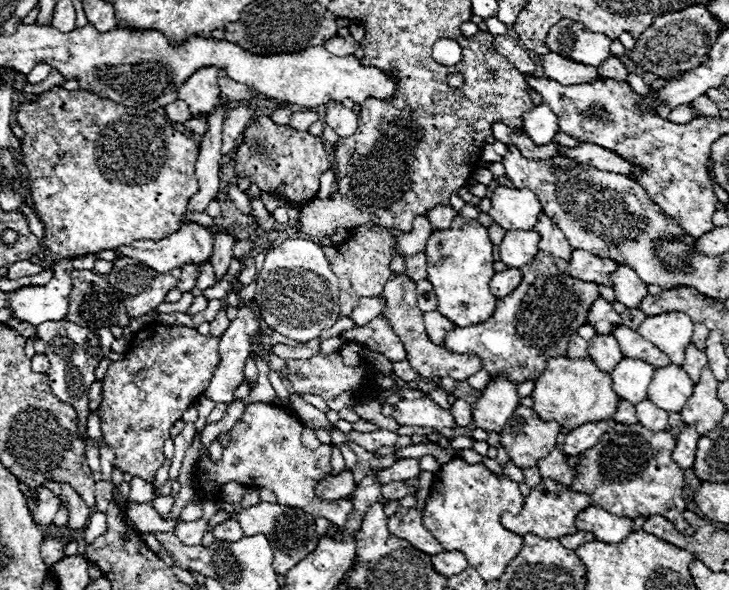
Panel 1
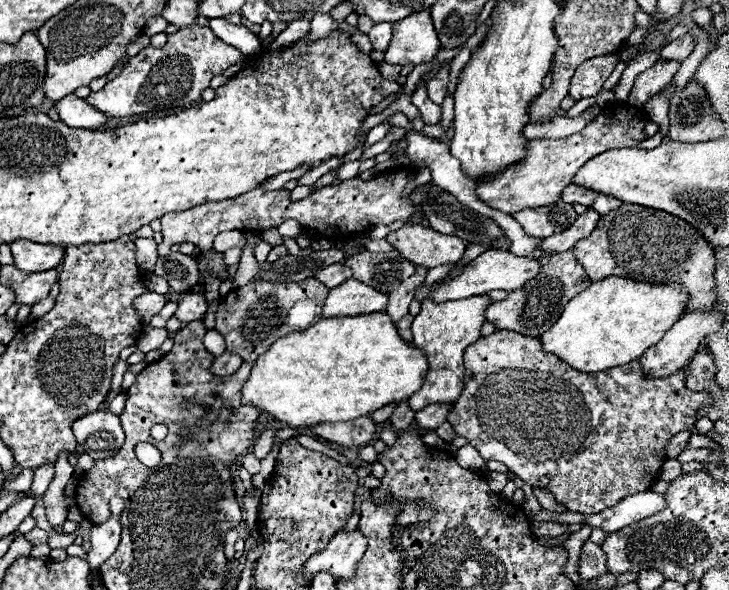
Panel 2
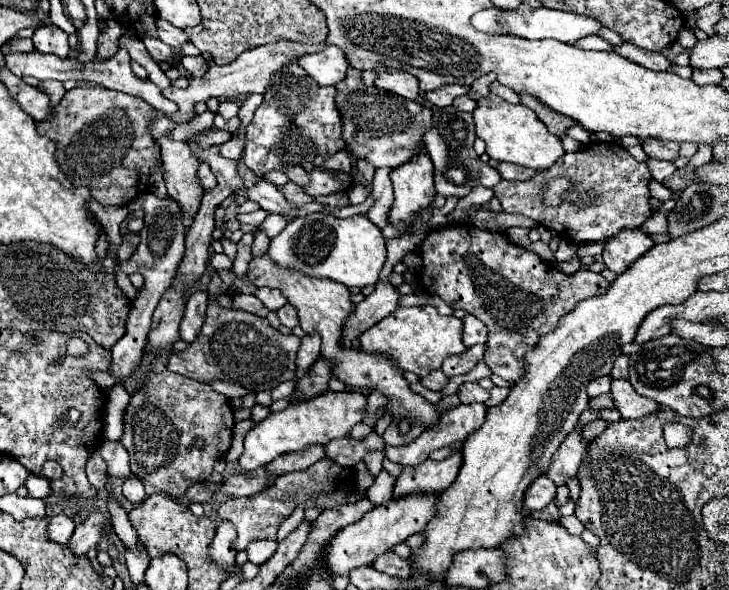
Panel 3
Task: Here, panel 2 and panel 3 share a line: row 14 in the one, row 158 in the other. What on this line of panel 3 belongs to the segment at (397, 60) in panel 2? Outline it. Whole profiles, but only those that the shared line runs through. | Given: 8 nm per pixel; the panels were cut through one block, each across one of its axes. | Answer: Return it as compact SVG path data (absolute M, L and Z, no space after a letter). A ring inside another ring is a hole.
M426 150L420 152L412 162L398 166L390 172L394 184L394 206L390 212L390 220L396 228L408 230L418 212L432 204L436 194L434 190L434 166Z

